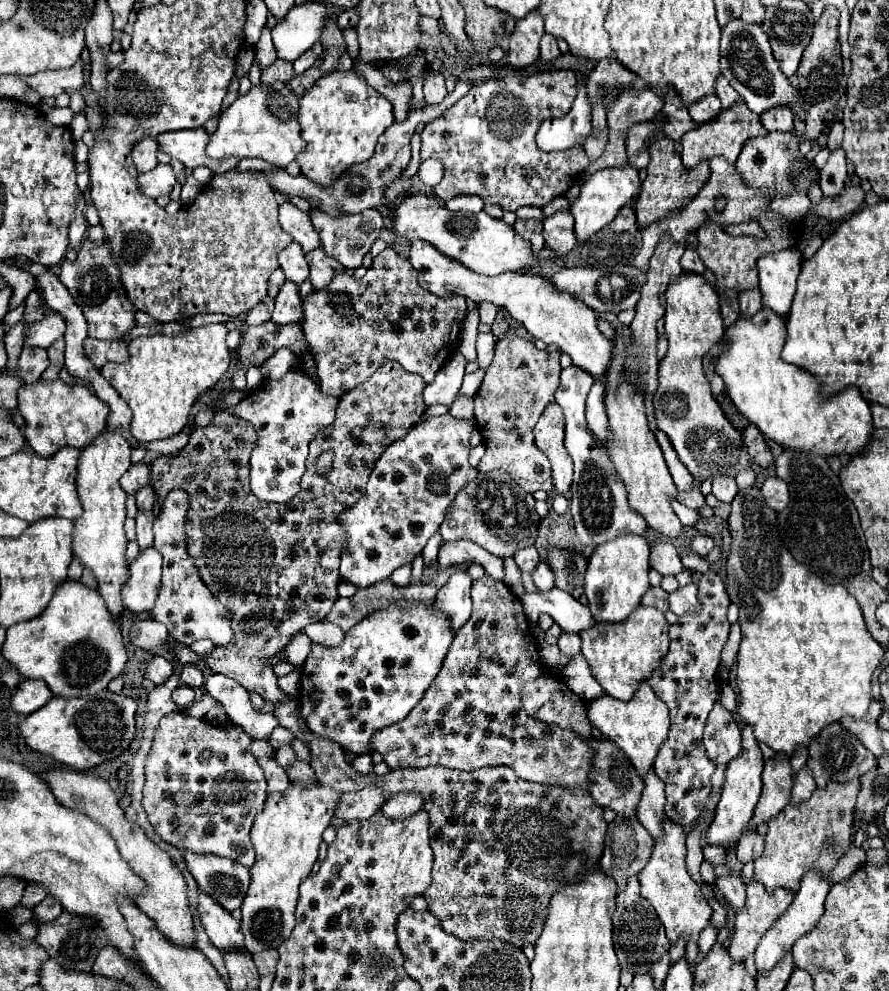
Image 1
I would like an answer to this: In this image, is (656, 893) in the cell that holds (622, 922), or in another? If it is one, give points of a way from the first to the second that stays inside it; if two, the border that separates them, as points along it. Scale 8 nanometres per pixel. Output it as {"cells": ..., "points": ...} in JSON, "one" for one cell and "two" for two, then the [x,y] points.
{"cells":"two","points":[[638,876],[641,895],[648,899],[649,903],[655,908],[665,928],[667,939],[672,944]]}

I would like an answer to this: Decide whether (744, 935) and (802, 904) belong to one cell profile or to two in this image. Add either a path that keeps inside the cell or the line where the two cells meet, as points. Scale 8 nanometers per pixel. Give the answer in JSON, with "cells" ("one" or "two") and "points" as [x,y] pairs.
{"cells":"two","points":[[754,955],[763,935],[768,933],[768,930],[771,930],[771,927],[791,906],[795,892]]}

